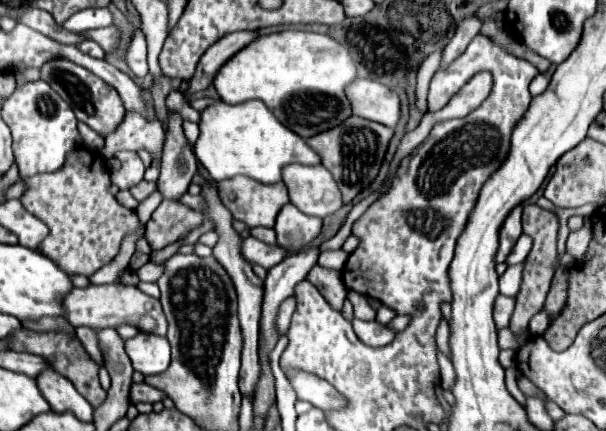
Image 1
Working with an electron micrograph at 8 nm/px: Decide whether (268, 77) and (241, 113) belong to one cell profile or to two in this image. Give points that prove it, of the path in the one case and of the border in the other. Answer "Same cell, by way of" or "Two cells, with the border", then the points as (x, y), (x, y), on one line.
Two cells, with the border (221, 101), (226, 102), (226, 104), (236, 105), (242, 104), (242, 102), (249, 102), (250, 100), (261, 100), (286, 128), (306, 139)

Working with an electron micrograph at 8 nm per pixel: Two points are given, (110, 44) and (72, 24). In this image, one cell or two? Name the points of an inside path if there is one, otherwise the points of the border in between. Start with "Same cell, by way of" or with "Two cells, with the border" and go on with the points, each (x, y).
Two cells, with the border (82, 34), (86, 30), (108, 27), (112, 25)

